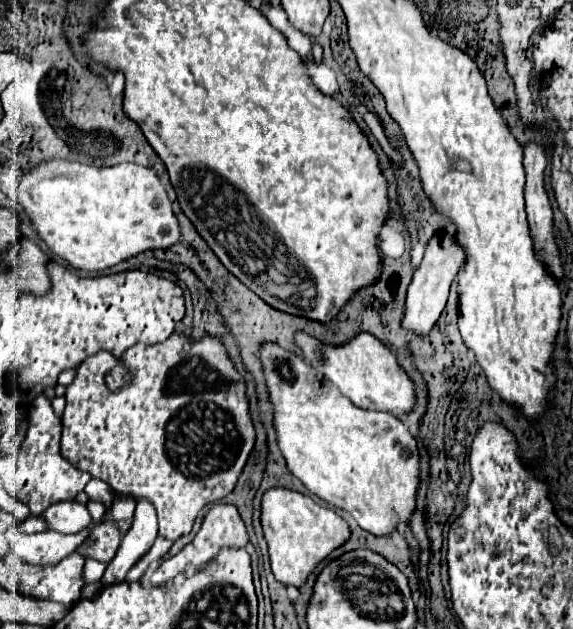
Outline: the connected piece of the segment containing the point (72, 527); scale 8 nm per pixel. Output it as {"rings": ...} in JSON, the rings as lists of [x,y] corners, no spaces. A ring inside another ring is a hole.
{"rings":[[[71,500],[71,502],[57,502],[53,504],[45,514],[45,520],[51,530],[63,532],[63,534],[75,534],[89,526],[91,516],[87,512],[87,506]]]}

